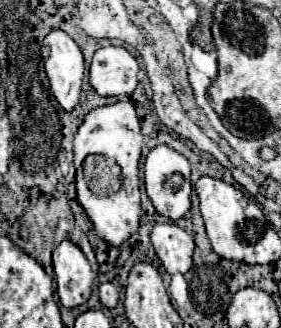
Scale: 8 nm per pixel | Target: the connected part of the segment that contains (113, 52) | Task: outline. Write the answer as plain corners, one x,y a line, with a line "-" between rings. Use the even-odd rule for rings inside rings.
102,47
90,63
90,85
102,97
130,95
138,85
138,61
124,47

